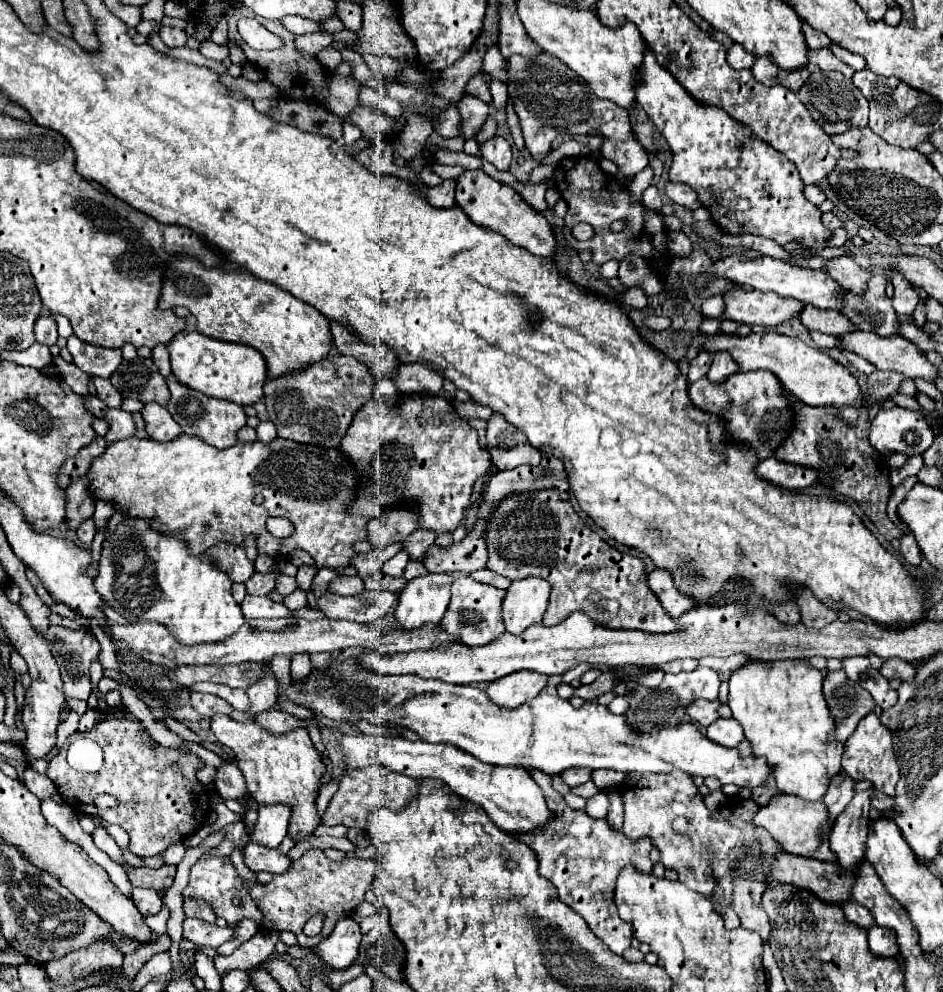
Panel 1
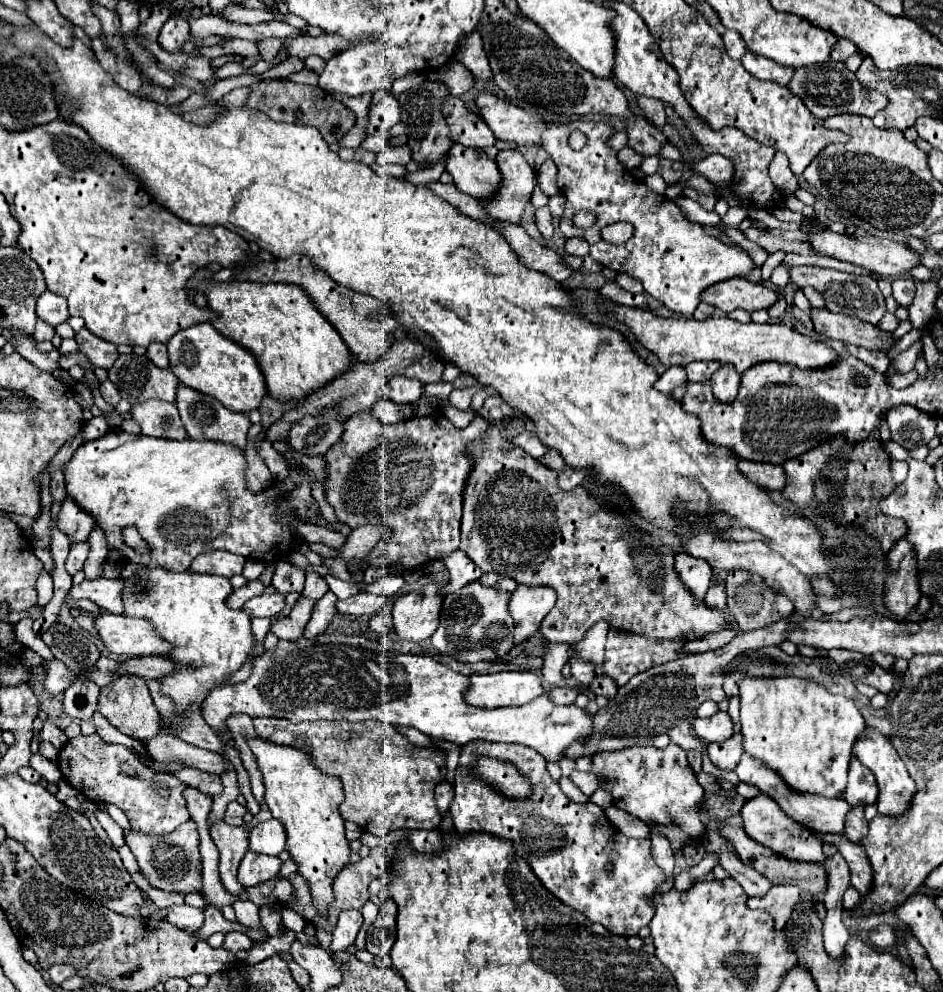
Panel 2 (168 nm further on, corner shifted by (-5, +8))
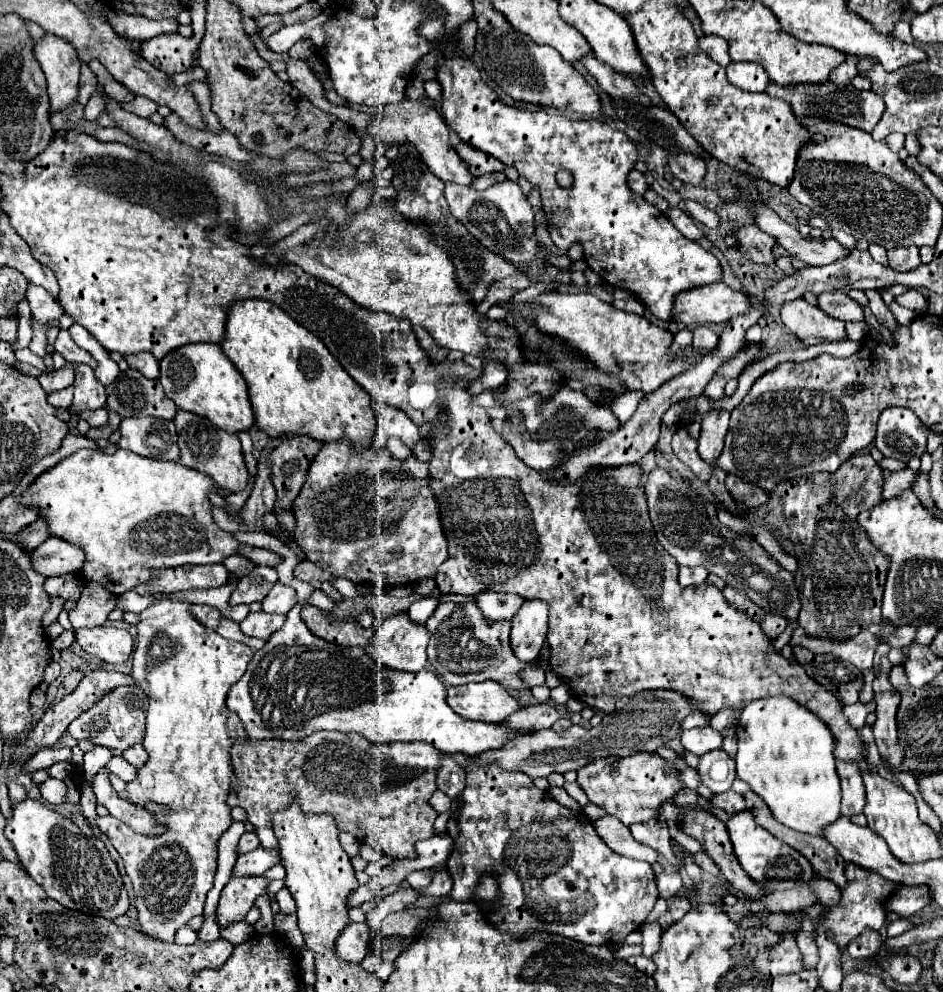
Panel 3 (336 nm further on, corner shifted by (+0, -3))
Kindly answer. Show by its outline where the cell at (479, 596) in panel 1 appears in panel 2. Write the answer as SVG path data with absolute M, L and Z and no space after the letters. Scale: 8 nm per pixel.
M471 582L459 592L447 594L441 606L441 622L431 636L431 644L437 652L451 654L461 662L481 662L485 660L487 650L495 650L495 658L507 656L513 648L513 618L509 614L509 598L511 594L497 594L497 590L489 590L479 582Z

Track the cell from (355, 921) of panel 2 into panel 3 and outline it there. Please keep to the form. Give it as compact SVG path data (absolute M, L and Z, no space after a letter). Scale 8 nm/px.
M350 923L336 937L334 953L344 961L360 963L368 953L368 937L370 937L368 923Z

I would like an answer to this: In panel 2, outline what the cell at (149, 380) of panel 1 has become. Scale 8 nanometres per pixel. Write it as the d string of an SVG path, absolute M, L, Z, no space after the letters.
M123 354L109 370L109 380L117 386L123 400L137 404L151 398L175 402L179 386L177 376L167 368L161 370L147 356Z

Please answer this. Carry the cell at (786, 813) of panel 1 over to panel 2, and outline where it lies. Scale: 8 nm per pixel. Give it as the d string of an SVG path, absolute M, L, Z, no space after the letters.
M759 794L751 800L747 800L741 808L741 818L743 818L743 830L747 832L747 836L753 838L755 842L763 844L765 848L773 850L781 858L797 860L797 862L819 862L819 864L825 862L825 856L821 852L821 842L817 842L817 838L813 838L807 828L793 822L777 806L777 802L773 802L773 798L765 796L765 794Z

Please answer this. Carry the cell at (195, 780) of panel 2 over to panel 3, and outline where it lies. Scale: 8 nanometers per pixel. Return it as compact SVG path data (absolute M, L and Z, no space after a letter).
M162 597L162 599L156 599L148 609L144 609L142 613L138 613L140 621L136 623L136 629L138 629L138 649L134 651L134 657L132 657L132 677L136 679L136 683L144 689L144 693L148 695L148 711L146 711L146 737L144 737L144 747L150 755L148 763L144 767L138 769L138 775L132 783L128 783L126 791L120 793L120 797L128 799L130 803L136 803L136 805L142 805L146 801L156 801L156 803L162 803L162 805L168 805L172 811L170 813L160 813L156 815L160 819L160 823L166 823L168 831L160 837L144 837L140 833L134 833L128 825L124 825L122 821L114 819L112 815L106 815L106 817L98 817L98 825L100 825L100 831L110 839L110 843L114 845L114 849L120 853L120 857L124 859L124 867L126 867L126 873L134 885L134 893L136 893L136 909L138 909L138 923L142 927L142 931L150 937L156 937L156 939L162 939L162 941L174 941L174 933L178 927L186 925L192 917L196 915L202 915L202 909L204 909L204 901L206 901L206 893L212 889L212 883L214 883L214 873L216 873L216 845L218 845L218 839L220 835L230 827L232 823L232 817L230 817L230 807L226 803L226 797L228 797L228 787L230 787L230 775L232 775L232 765L230 765L230 747L234 743L236 737L242 737L246 739L246 733L242 729L242 723L238 719L236 713L228 711L226 709L226 695L230 691L230 687L244 675L246 671L246 665L252 661L254 657L254 649L240 643L240 641L232 641L232 639L224 639L222 635L218 635L214 629L208 629L204 627L194 615L192 615L192 603L188 601L174 601L170 597Z

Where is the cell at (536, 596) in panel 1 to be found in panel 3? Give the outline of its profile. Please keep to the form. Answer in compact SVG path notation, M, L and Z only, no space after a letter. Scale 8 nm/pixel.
M524 601L516 617L512 617L510 645L520 661L538 657L548 631L548 605L544 601Z

